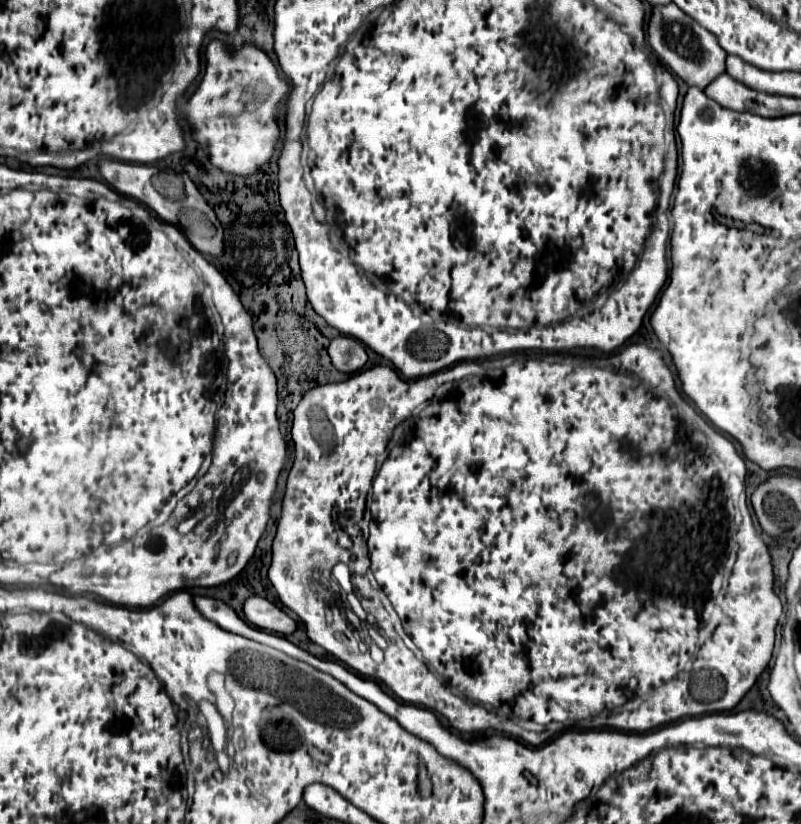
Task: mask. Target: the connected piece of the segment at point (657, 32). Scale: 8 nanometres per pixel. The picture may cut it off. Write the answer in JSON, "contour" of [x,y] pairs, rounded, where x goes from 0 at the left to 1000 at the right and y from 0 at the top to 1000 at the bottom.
{"contour":[[[841,4],[816,6],[809,23],[809,52],[824,69],[824,74],[856,103],[879,108],[896,89],[904,89],[906,62],[896,55],[894,45],[876,35],[866,23],[851,16]]]}

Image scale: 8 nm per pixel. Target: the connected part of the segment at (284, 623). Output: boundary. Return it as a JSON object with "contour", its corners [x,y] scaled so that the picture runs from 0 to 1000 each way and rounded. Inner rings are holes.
{"contour":[[[322,722],[310,725],[302,734],[302,742],[310,756],[330,766],[347,768],[347,771],[362,771],[370,763],[370,756],[352,739],[347,739],[342,732],[337,732],[330,725],[322,725]]]}

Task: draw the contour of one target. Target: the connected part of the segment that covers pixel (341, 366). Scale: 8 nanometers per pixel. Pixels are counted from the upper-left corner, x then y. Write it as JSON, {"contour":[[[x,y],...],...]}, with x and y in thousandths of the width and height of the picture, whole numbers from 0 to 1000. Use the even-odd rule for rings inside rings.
{"contour":[[[419,409],[414,411],[409,421],[409,431],[414,436],[414,443],[427,453],[444,453],[454,445],[459,431],[454,419],[442,409]]]}

